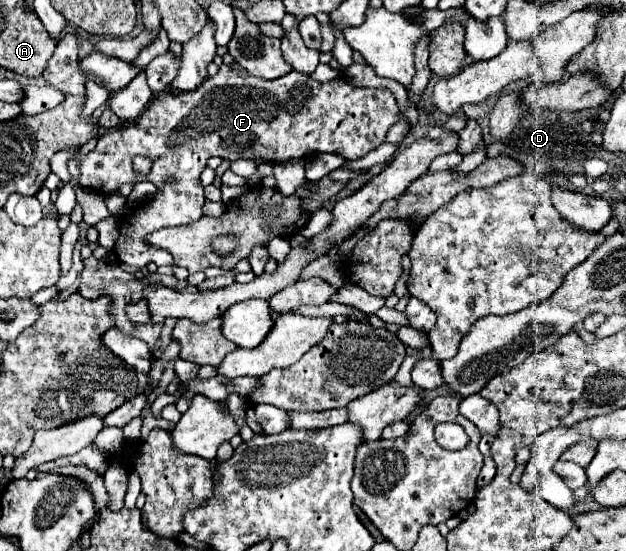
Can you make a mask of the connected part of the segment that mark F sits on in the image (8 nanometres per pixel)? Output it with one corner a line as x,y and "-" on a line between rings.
223,64
219,72
211,78
205,78
205,82
197,86
197,90
161,92
153,98
151,106
143,112
139,120
119,124
111,130
103,130
97,140
97,146
79,160
79,184
91,192
117,192
117,188
125,182
143,180
143,176
133,170
133,156
147,156
151,160
151,172
145,176
145,180
157,186
157,194
147,204
137,206
137,210
129,214
127,222
120,223
119,240
113,252
117,254
119,262
135,268
145,268
149,262
155,262
157,266
173,266
173,256
169,252
155,250
153,246
145,244
145,236
159,228
197,222
203,216
201,206
205,202
205,194
199,174
207,166
207,160
211,156
221,156
227,160
251,158
267,162
285,162
293,158
307,158
311,154
337,152
347,160
357,160
367,152
375,150
381,142
385,142
385,130
389,130
393,122
397,122
397,116
399,108
395,96
387,88
357,88
345,78
317,82
311,76
295,70
275,80
261,80
245,74
235,64

